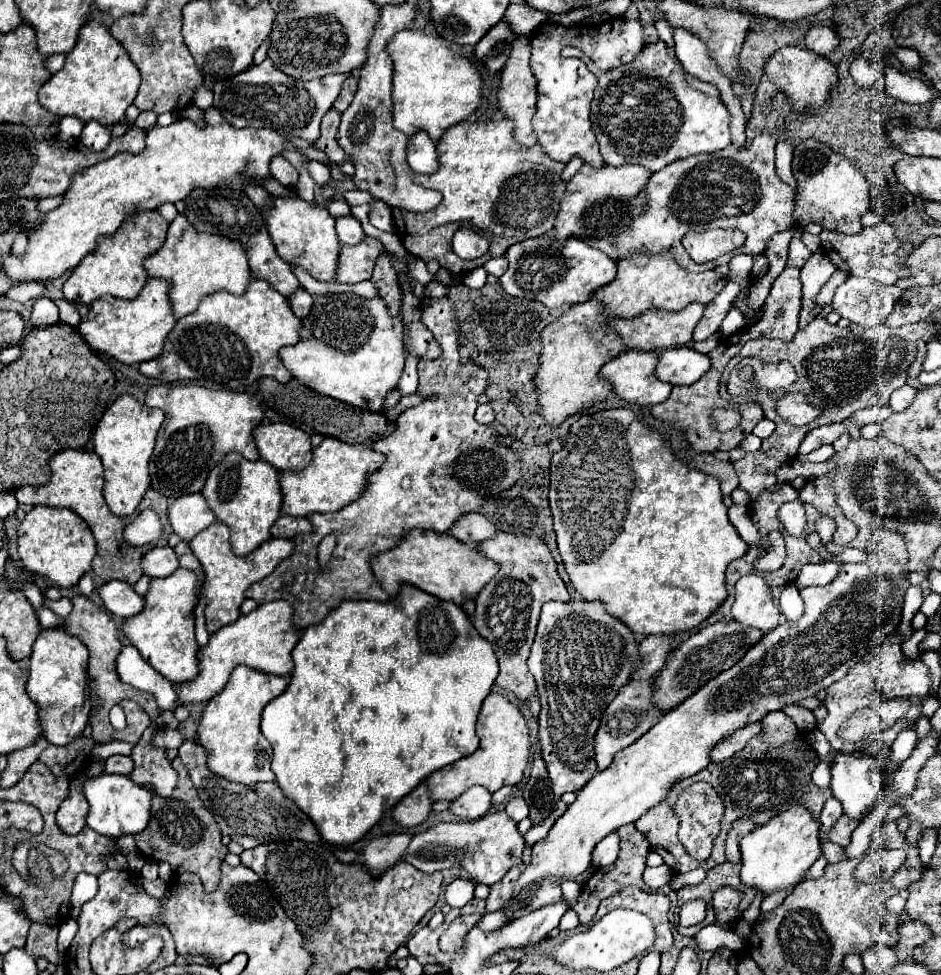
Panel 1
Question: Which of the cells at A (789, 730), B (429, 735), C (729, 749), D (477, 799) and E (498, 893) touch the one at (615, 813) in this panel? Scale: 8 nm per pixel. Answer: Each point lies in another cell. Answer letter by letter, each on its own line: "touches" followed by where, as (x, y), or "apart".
A: touches (770, 712)
B: apart
C: touches (730, 736)
D: apart
E: touches (513, 889)

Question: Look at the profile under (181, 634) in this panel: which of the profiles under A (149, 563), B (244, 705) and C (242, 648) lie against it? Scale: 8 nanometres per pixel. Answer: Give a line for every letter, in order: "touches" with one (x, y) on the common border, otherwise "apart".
A: touches (167, 576)
B: apart
C: touches (198, 671)

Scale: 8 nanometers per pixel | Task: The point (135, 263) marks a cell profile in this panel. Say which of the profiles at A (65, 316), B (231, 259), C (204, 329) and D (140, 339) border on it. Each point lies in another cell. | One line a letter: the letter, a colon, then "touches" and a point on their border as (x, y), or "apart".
A: touches (71, 302)
B: touches (155, 252)
C: apart
D: touches (118, 297)

